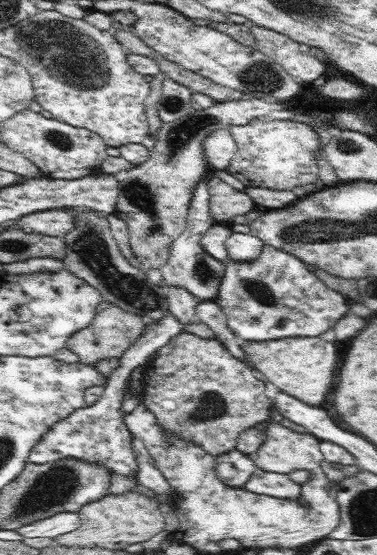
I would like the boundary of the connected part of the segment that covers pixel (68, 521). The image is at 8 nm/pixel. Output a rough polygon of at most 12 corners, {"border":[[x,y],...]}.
{"border":[[60,512],[26,524],[23,537],[52,538],[80,527],[80,516]]}

